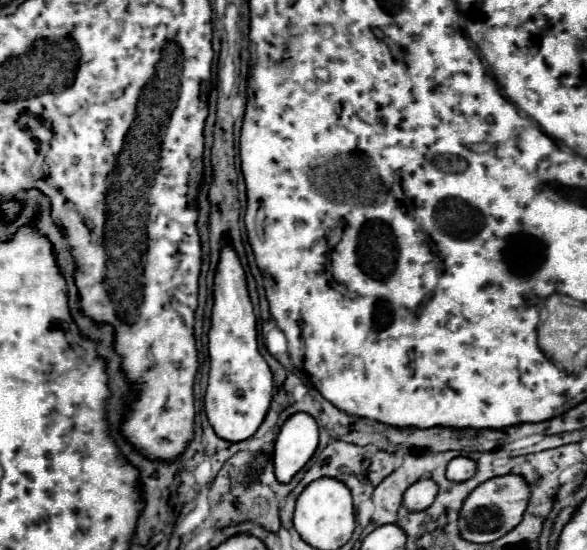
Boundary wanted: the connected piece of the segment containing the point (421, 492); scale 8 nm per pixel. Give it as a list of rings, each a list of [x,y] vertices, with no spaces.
[[[431,478],[419,480],[413,486],[409,486],[407,492],[403,494],[403,506],[409,512],[421,512],[433,504],[435,496],[437,496],[437,484]]]

